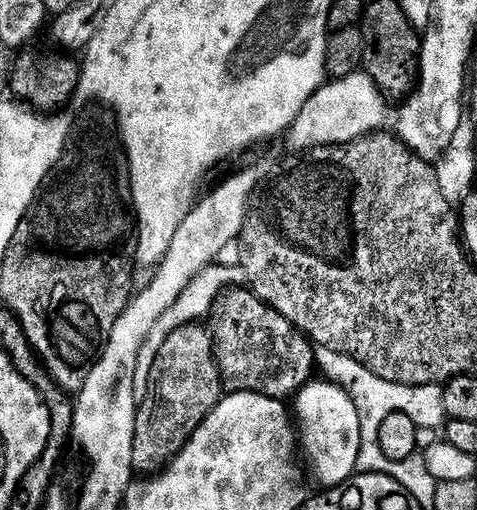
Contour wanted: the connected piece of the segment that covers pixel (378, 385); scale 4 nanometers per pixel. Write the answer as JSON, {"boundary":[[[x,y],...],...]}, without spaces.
{"boundary":[[[316,347],[315,362],[320,372],[328,381],[346,389],[352,398],[357,416],[359,416],[361,437],[371,440],[376,437],[376,431],[382,420],[393,414],[401,414],[415,424],[426,424],[429,428],[440,429],[446,421],[444,414],[444,396],[440,385],[426,384],[421,387],[409,387],[405,384],[389,383],[377,378],[375,374],[361,365],[352,356],[343,355],[329,348]]]}

